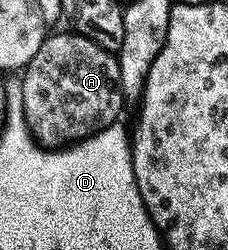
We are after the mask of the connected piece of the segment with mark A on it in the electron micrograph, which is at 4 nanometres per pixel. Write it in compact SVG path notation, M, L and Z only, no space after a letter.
M69 31L69 33L52 33L45 36L38 55L22 70L24 78L18 81L22 95L22 111L33 139L46 149L61 149L85 141L94 133L101 133L106 127L121 120L120 112L124 109L126 98L120 89L120 62L117 54L98 47L89 37Z

